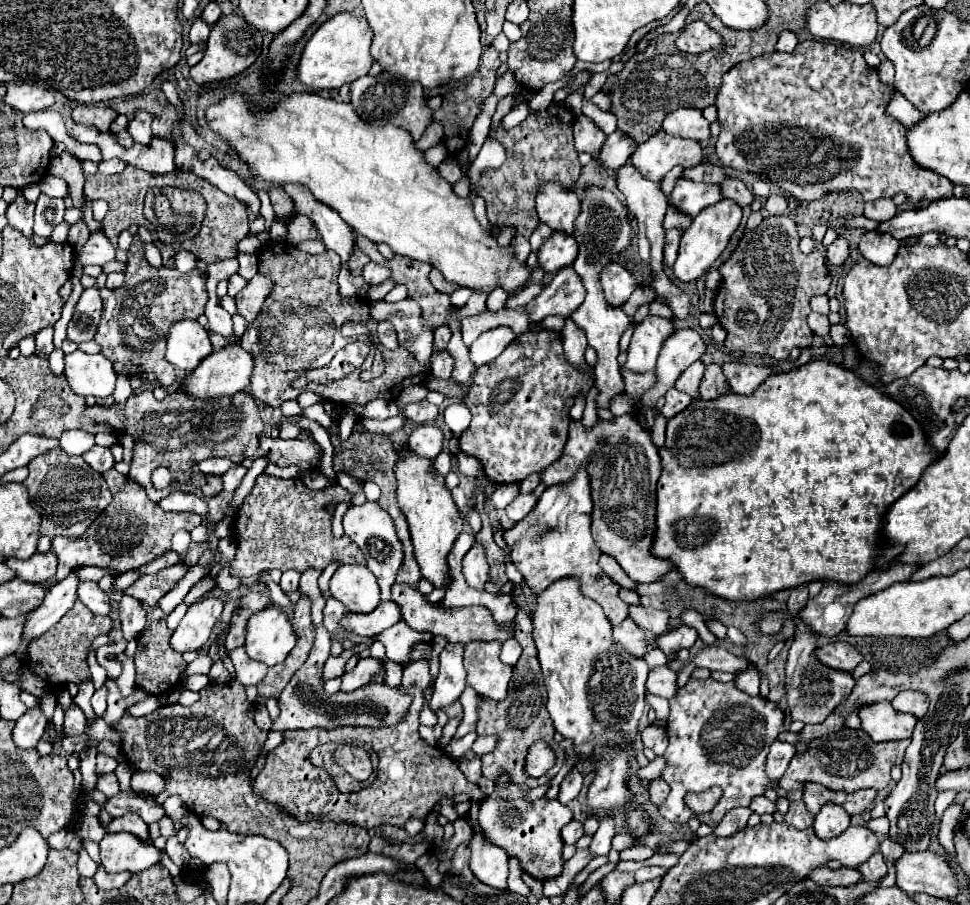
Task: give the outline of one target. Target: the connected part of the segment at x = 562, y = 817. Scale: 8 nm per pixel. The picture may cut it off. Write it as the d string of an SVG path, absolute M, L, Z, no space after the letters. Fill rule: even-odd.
M502 773L508 779L506 787L494 787L492 795L480 801L478 823L480 831L492 845L502 847L510 857L516 857L526 873L536 879L550 879L562 871L562 839L560 829L572 819L572 811L558 799L540 797L532 803L524 799L530 791L510 779L510 773Z

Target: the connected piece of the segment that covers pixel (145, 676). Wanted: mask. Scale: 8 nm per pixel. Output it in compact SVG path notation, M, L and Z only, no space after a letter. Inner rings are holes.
M164 621L150 625L138 639L136 649L136 685L154 695L170 691L186 663L180 653L170 649L168 639L172 631L168 631Z

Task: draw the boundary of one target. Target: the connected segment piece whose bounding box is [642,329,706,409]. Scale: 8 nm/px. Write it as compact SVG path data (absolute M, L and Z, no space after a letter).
M674 329L674 333L666 339L666 345L662 345L662 353L658 355L658 383L642 395L642 405L646 409L654 409L656 399L674 387L674 381L680 377L680 373L690 363L700 359L704 351L706 345L694 329Z

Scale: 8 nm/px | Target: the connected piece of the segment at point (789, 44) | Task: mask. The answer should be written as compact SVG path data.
M782 31L776 51L794 51L794 47L796 47L796 35L792 31Z

